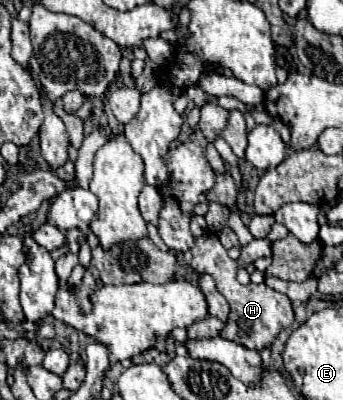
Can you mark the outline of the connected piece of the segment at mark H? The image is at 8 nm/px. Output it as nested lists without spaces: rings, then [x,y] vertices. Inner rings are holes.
[[[206,233],[202,237],[196,237],[196,245],[184,253],[184,261],[190,267],[200,267],[202,273],[210,273],[216,281],[218,291],[226,297],[228,305],[230,305],[230,315],[228,321],[222,329],[222,337],[228,341],[234,341],[246,349],[254,349],[254,351],[262,351],[266,347],[270,347],[274,343],[274,339],[278,337],[278,333],[284,327],[290,327],[294,323],[294,311],[290,305],[290,299],[274,289],[270,289],[266,283],[254,285],[240,285],[236,281],[236,273],[238,273],[238,261],[230,259],[226,249],[222,247],[218,235]]]

